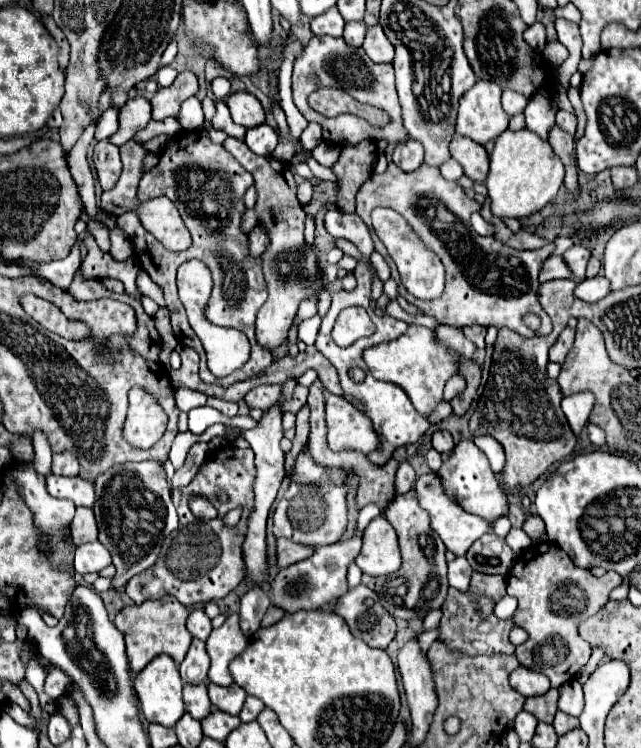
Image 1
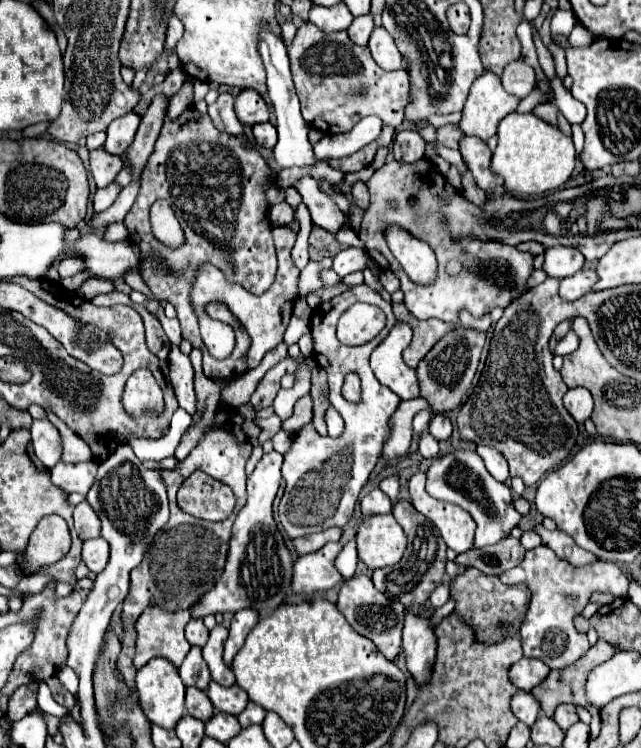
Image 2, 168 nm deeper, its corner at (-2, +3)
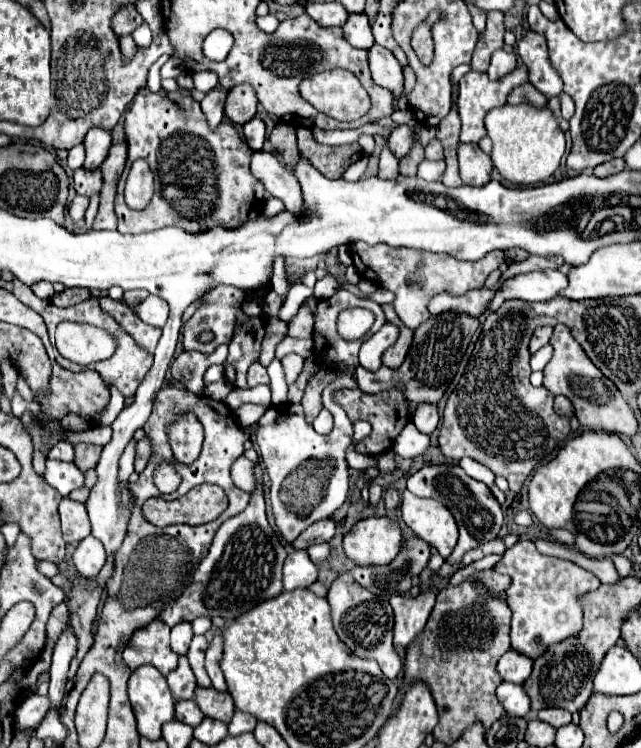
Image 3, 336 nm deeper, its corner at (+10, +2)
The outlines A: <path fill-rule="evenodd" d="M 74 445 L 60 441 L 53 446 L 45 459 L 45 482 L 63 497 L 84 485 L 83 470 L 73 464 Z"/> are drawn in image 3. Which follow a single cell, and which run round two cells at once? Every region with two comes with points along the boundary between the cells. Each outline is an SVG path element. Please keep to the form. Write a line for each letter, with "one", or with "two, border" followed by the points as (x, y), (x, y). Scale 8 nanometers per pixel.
A: two, border (46, 458), (50, 457), (72, 462)

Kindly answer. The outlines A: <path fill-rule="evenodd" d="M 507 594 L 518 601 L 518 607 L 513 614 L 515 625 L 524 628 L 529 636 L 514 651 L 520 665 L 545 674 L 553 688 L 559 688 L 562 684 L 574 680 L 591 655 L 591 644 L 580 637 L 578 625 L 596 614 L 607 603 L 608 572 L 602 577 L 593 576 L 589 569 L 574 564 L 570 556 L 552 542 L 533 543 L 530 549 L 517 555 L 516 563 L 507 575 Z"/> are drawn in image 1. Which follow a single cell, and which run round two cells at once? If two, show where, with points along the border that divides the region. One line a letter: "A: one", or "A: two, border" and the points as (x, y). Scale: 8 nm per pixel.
A: one

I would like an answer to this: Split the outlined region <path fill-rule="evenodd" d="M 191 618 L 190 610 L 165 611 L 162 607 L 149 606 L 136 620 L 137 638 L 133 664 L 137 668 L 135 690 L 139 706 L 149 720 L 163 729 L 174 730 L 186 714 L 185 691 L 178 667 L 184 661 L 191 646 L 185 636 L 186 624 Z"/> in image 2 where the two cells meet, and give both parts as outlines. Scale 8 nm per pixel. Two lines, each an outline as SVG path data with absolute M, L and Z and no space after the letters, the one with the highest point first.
M149 606L136 620L134 628L137 638L135 642L135 654L133 664L137 669L144 667L150 659L163 657L173 663L175 667L180 667L186 654L190 652L191 646L185 636L186 624L191 618L190 610L165 611L162 607Z
M163 657L150 659L144 667L137 669L135 678L135 690L139 706L149 720L163 729L174 730L181 717L186 714L185 691L178 668Z

